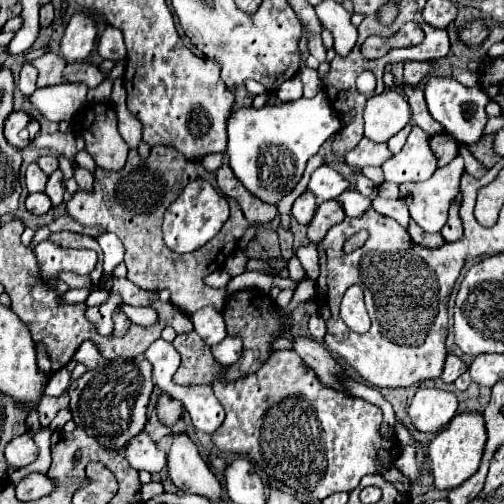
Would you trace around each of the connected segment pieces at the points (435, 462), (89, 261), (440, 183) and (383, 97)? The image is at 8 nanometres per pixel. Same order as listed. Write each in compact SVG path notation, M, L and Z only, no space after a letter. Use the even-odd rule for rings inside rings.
M461 413L451 419L451 423L437 433L437 437L429 443L429 461L431 461L431 473L433 473L433 485L443 489L459 487L463 481L467 481L471 475L477 473L481 465L481 457L485 451L487 431L485 421L481 419L481 413Z
M51 239L37 243L35 247L37 263L41 265L41 273L45 279L57 277L59 271L73 271L79 275L87 275L93 271L97 263L97 253L87 249L63 249L57 247Z
M457 155L449 167L437 169L427 181L401 185L401 197L409 205L411 219L427 233L437 233L445 225L447 209L459 193L463 171L463 157Z
M391 89L375 95L365 107L365 137L375 143L387 143L411 121L411 107L405 97Z

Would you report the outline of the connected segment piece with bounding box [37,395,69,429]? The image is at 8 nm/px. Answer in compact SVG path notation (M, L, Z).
M41 397L41 401L37 403L37 413L39 413L39 423L41 427L49 427L49 423L55 419L57 411L63 409L65 405L69 405L69 397L61 397L61 399L55 399L55 397Z

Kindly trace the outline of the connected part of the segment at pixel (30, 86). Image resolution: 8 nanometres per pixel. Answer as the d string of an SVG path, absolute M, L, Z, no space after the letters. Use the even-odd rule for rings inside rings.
M25 63L19 75L19 89L23 95L33 95L35 93L35 81L37 81L37 69L31 63Z

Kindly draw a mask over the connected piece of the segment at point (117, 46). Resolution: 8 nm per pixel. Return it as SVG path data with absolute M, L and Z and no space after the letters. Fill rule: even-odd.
M107 27L99 37L97 49L101 57L117 61L121 55L125 55L125 43L123 43L121 31L117 31L115 27Z

